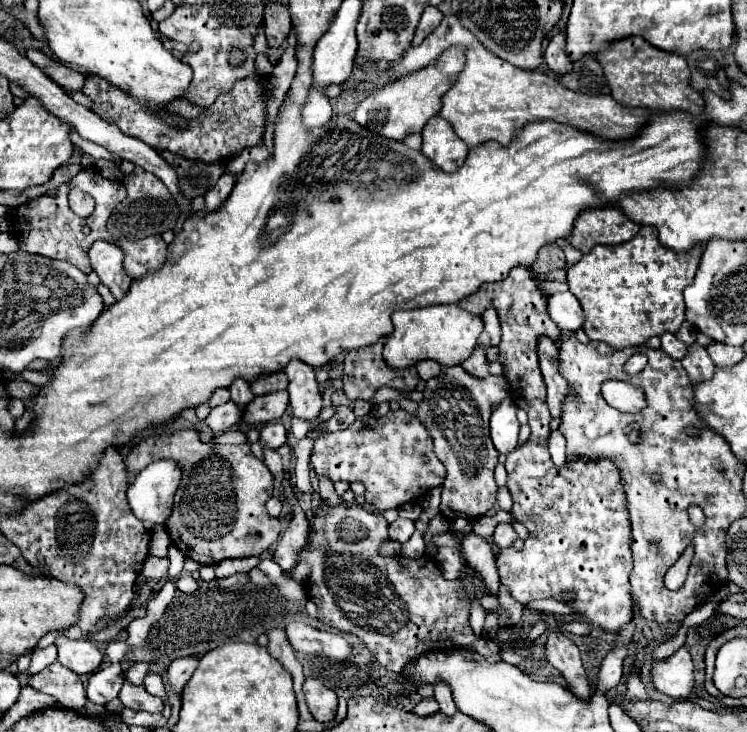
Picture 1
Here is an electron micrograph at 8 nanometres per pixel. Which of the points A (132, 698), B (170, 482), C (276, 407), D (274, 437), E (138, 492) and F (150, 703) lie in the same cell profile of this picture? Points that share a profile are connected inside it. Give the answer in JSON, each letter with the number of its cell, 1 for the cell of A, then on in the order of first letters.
{"A":1,"B":2,"C":3,"D":4,"E":2,"F":1}

